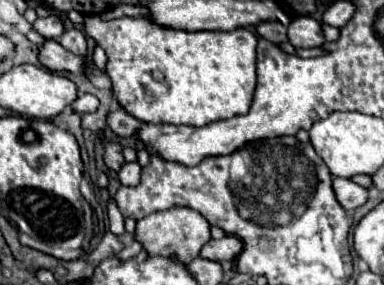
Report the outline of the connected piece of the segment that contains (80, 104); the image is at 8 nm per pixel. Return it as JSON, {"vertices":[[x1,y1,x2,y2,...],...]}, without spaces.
{"vertices":[[79,94,79,98,71,104,71,108,73,108,75,112,79,112,79,114,95,112,97,106,99,106,99,100,97,100,97,96,93,96,93,94]]}

